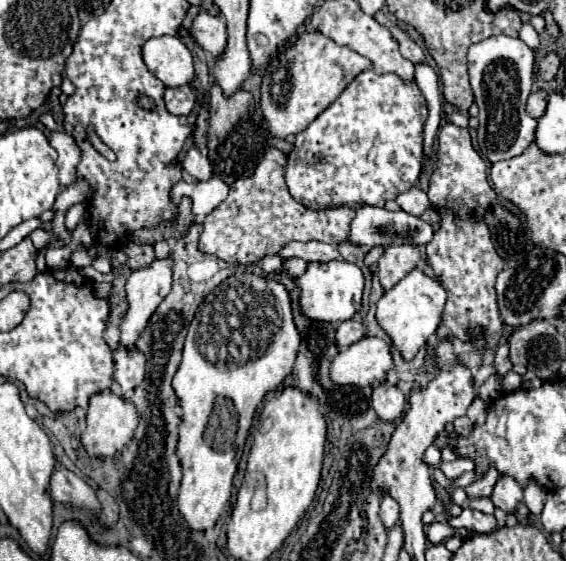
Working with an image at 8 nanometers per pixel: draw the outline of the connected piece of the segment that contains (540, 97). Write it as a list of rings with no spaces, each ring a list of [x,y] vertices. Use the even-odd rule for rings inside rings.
[[[545,90],[531,92],[527,100],[527,114],[533,118],[541,118],[545,108],[547,108],[547,92]]]

